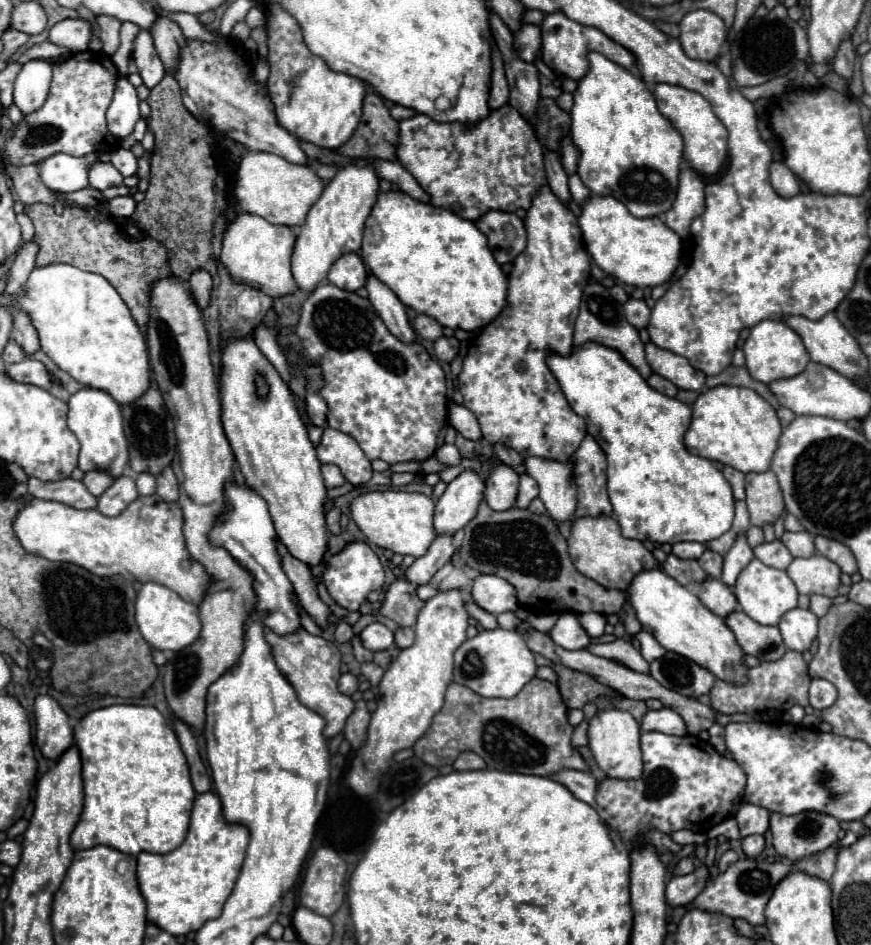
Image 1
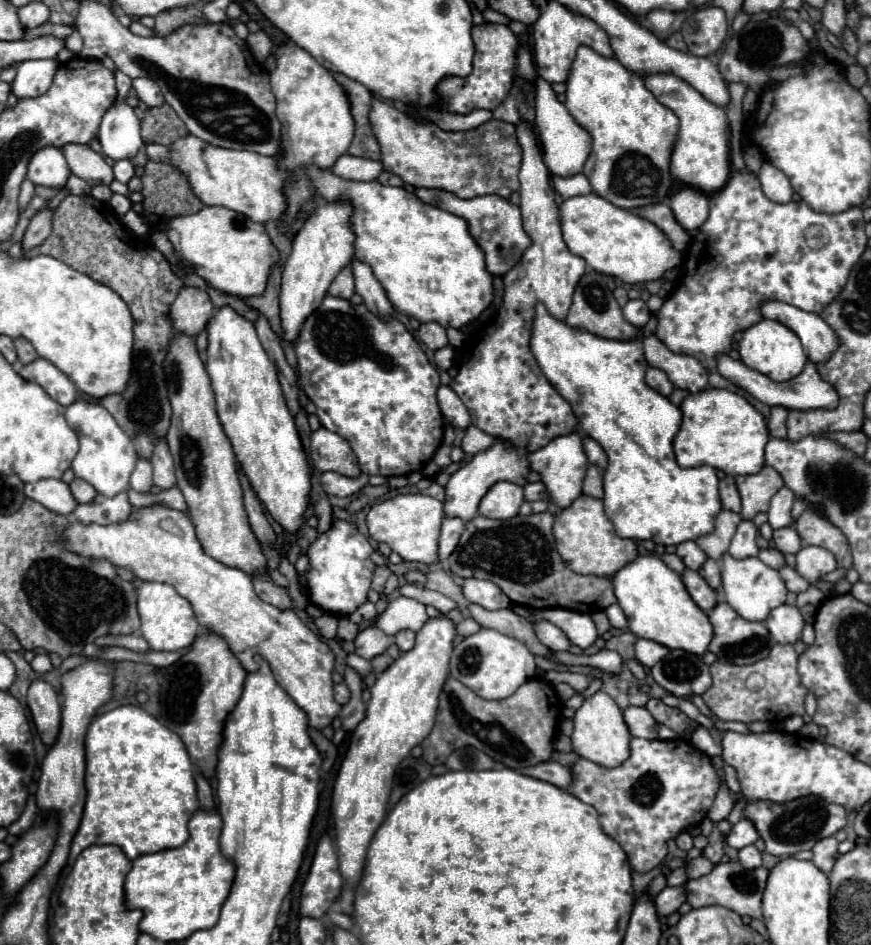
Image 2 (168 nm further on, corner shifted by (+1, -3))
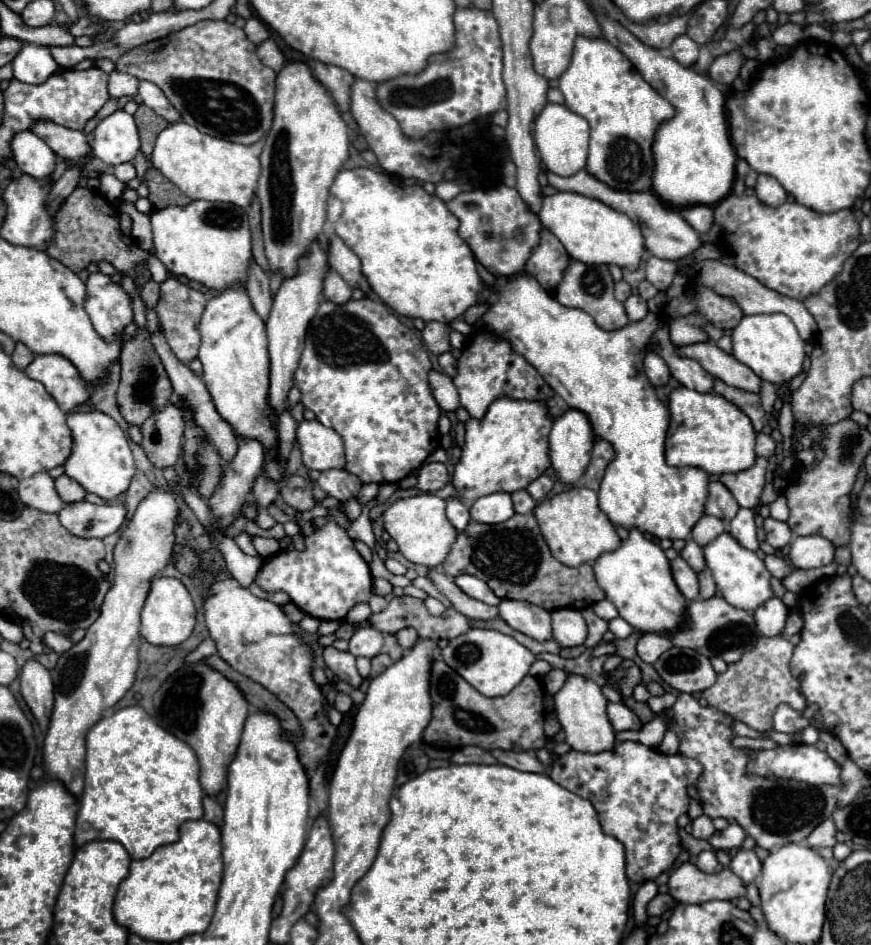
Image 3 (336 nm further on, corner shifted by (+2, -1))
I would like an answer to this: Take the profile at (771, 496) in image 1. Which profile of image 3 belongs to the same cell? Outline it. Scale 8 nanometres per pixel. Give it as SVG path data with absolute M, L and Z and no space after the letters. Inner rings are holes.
M757 458L757 462L737 474L723 474L721 482L731 490L741 508L755 508L763 494L767 474L767 460Z

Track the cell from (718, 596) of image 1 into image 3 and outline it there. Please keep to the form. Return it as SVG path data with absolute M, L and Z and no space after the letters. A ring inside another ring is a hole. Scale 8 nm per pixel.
M677 556L677 560L671 562L671 570L673 570L673 578L675 578L675 584L679 586L681 594L687 600L697 600L699 582L697 582L697 574L693 572L693 568L689 568L689 564L681 556Z

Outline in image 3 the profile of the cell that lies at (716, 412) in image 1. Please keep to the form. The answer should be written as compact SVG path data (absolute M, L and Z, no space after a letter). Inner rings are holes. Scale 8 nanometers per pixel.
M679 386L669 396L671 424L667 430L665 456L669 466L697 466L707 474L741 472L755 464L755 438L757 432L747 414L719 394L699 394Z

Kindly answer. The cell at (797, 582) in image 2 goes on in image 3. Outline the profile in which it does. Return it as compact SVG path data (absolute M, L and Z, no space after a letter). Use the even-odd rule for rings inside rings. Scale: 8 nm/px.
M775 554L765 558L765 566L767 566L767 568L769 568L769 572L771 572L775 578L779 578L779 580L783 580L783 578L787 578L787 576L791 574L791 568L789 568L789 564L787 564L785 560L777 558Z

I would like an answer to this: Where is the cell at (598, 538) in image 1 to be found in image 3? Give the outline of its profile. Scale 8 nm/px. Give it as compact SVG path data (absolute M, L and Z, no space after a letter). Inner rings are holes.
M569 488L549 500L539 502L535 516L553 556L565 566L581 566L585 562L593 562L601 554L613 552L621 546L621 538L615 532L615 526L597 506L597 492L589 488Z

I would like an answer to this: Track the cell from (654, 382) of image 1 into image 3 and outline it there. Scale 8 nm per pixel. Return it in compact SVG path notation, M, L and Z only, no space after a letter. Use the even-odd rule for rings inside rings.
M649 350L643 364L645 364L645 376L649 378L649 382L653 386L665 386L667 384L667 380L669 380L669 368L661 360L661 356L657 356L653 350Z

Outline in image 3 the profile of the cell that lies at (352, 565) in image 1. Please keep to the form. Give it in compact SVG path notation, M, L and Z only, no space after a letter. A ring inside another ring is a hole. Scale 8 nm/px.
M327 522L311 536L305 536L303 550L281 550L277 556L265 560L255 582L267 592L287 592L291 602L313 618L339 622L345 620L355 604L367 602L373 590L369 564L355 550L355 540L349 538L347 530L335 522Z

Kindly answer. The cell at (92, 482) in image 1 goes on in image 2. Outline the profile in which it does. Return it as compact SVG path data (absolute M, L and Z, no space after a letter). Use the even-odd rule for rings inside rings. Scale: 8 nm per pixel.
M74 478L68 486L70 486L74 498L76 498L80 504L84 504L84 502L92 502L94 496L96 496L96 490L94 490L88 482L84 482L84 480L80 480L80 478Z

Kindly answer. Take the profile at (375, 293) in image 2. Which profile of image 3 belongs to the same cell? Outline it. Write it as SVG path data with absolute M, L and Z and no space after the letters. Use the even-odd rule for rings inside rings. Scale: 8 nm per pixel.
M331 234L327 238L329 242L329 266L339 272L343 276L343 280L351 286L351 288L359 288L365 294L371 292L371 286L367 282L367 278L361 274L361 260L359 256L335 234Z

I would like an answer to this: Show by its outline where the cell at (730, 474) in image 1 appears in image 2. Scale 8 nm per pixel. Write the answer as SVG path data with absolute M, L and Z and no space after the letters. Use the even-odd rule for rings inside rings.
M726 476L720 480L720 500L722 500L724 510L740 512L740 494L736 490L732 476Z

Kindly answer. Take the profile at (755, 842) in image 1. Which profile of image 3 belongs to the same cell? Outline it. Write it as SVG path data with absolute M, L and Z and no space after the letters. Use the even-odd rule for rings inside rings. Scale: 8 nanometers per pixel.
M741 848L741 850L733 856L729 868L731 868L743 882L753 882L753 880L759 876L759 872L761 872L761 860L757 858L757 854L755 854L753 850L743 850L743 848Z

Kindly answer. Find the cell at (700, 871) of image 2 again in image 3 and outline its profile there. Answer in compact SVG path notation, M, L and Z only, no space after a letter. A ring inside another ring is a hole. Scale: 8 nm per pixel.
M701 852L701 854L697 856L695 866L697 866L699 870L703 870L703 872L719 872L719 870L723 868L723 866L717 862L715 852Z

